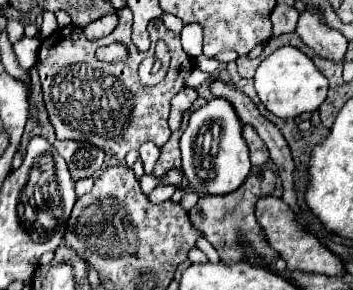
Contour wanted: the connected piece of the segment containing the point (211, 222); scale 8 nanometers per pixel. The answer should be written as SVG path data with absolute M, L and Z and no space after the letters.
M260 169L258 173L252 173L244 185L240 189L236 189L234 193L228 193L228 195L204 195L198 199L198 203L190 209L190 221L192 225L212 243L212 247L218 251L220 255L220 261L226 263L226 265L232 265L232 263L238 263L238 261L244 261L244 247L240 245L242 241L250 241L252 247L258 251L258 255L266 261L266 263L272 263L278 259L278 255L274 253L274 249L268 247L266 239L264 239L264 233L260 229L260 225L256 223L256 217L254 217L254 207L256 207L256 201L270 195L274 191L274 183L276 183L276 175L274 171L270 169Z

